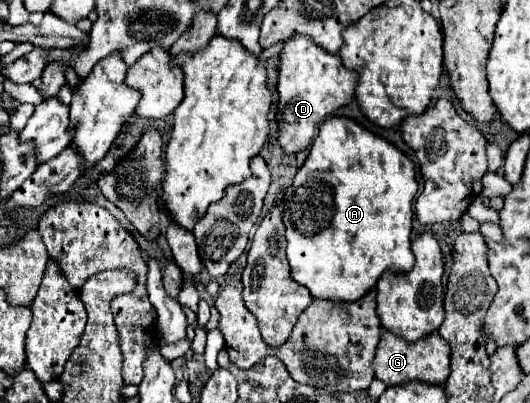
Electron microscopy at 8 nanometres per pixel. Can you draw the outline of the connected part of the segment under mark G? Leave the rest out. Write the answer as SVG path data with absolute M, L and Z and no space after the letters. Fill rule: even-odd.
M382 331L382 339L378 343L372 367L374 367L374 377L384 381L388 387L410 383L410 381L444 385L450 375L450 347L438 333L432 333L424 341L408 343L408 341L402 341L402 337Z

